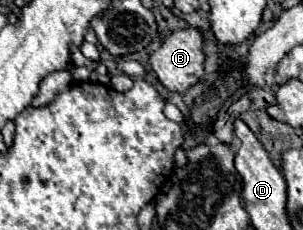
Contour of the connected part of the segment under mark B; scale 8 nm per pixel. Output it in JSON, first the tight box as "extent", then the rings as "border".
{"extent":[148,28,202,92],"border":[[[186,28],[172,32],[164,44],[150,54],[148,64],[168,90],[182,92],[202,78],[202,60],[202,36],[196,28]]]}

